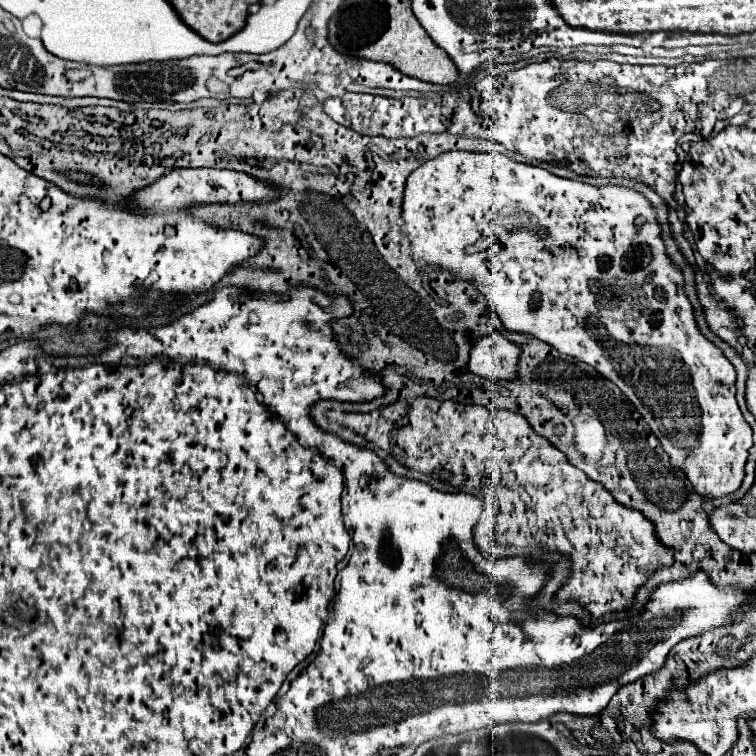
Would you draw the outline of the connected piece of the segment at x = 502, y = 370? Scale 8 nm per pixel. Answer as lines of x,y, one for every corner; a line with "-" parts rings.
492,331
490,335
474,343
468,367
472,373
484,375
492,381
514,379
518,355
520,355
518,345
506,341
498,331

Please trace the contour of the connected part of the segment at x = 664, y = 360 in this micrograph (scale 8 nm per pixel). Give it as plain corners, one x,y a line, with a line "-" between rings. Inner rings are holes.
448,151
446,155
440,155
436,161
426,161
408,177
404,189
404,201
402,201
402,221
404,221
402,231
406,233
406,239
412,249
412,257
416,261
422,261
430,269
446,271
454,279
464,279
474,283
474,287
488,297
490,307
496,307
496,313
508,331
532,335
548,343
550,347
558,349
560,353
592,365
600,375
604,375
614,385
618,385
620,391
636,405
636,411
640,411
648,427
660,439
664,451
672,455
670,463
684,471
694,491
706,499
724,497
734,493
742,485
748,449
752,447
752,429
744,421
742,411
734,399
736,371
730,365
730,361
722,355
722,351
700,335
692,315
692,305
682,291
682,283
684,283
682,273
668,259
664,243
660,239
660,227
654,217
656,213
652,211
648,199
628,187
620,187
620,185
592,187
580,181
556,177
528,163
512,161
500,153
470,153
470,151
-
640,217
646,219
646,223
638,225

